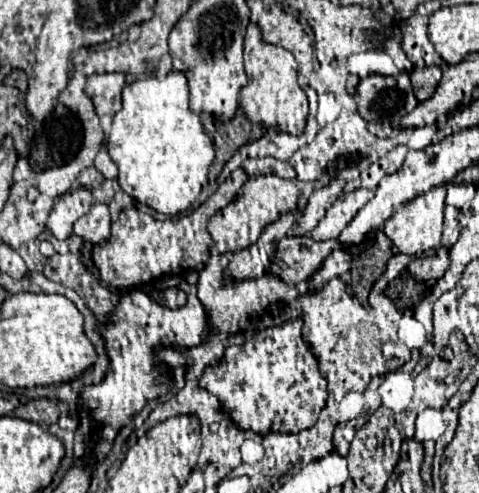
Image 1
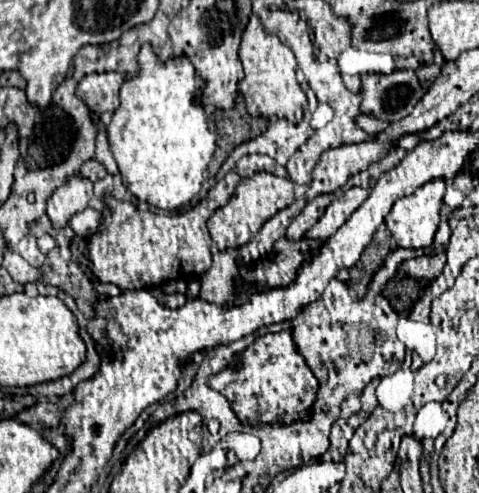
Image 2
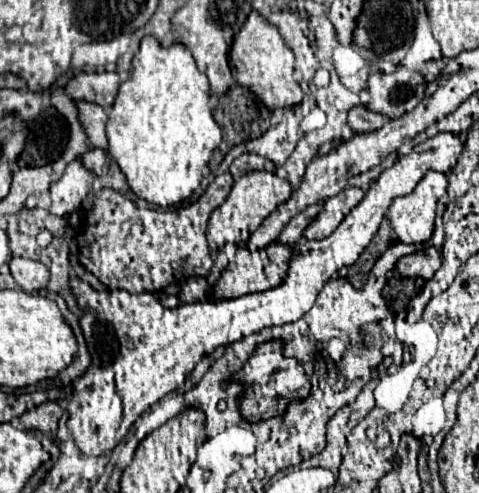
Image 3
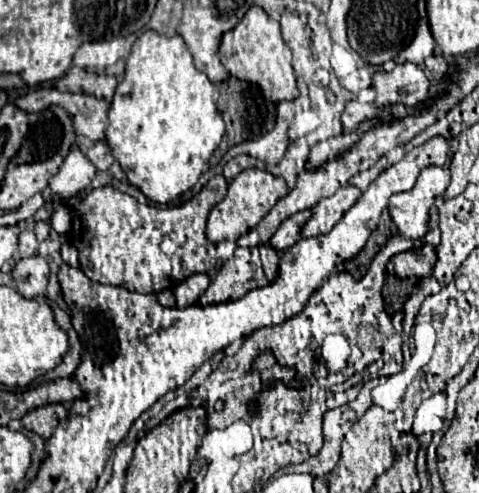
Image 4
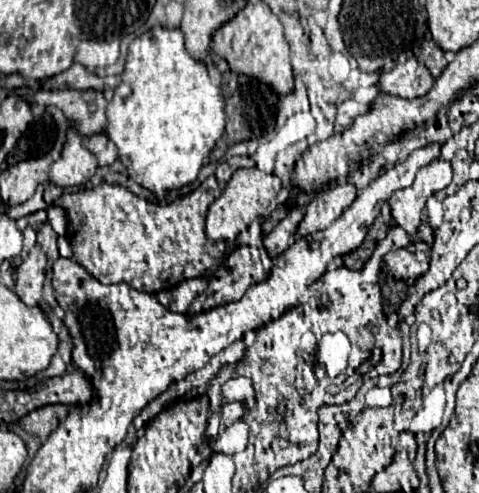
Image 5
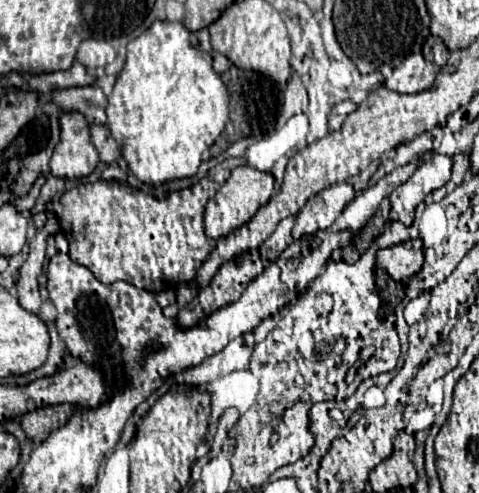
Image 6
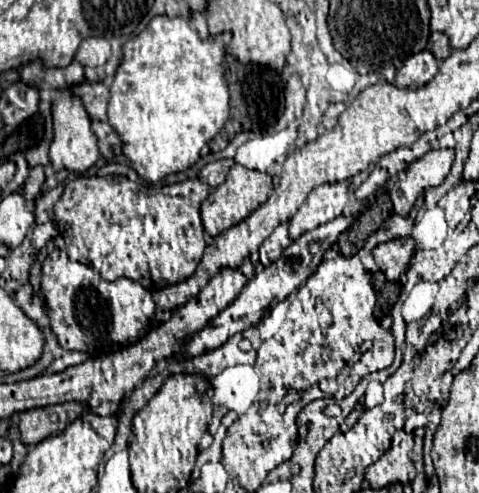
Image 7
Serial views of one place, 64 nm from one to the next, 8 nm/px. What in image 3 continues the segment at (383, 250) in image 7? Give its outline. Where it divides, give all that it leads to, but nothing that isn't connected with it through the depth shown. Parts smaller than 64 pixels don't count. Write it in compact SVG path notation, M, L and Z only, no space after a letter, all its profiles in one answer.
M430 246L430 248L422 250L422 252L416 252L416 254L400 258L396 268L406 278L424 278L424 280L430 280L438 272L440 260L442 260L440 250Z

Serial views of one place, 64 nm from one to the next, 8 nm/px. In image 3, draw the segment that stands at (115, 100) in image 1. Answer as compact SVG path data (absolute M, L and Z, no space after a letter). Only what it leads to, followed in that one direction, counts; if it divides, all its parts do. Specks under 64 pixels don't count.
M80 72L66 84L66 92L74 100L100 104L102 108L110 108L114 104L118 88L120 88L120 76L116 72L102 72L102 74Z

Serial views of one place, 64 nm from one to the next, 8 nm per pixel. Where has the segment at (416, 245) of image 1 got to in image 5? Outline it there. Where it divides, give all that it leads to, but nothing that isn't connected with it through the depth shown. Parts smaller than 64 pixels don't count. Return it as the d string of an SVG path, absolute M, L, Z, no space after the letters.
M434 160L428 166L420 168L416 180L410 188L398 190L390 196L388 204L392 208L394 222L404 228L410 236L416 236L418 226L422 224L422 212L426 200L436 192L448 188L452 182L452 168L446 160Z

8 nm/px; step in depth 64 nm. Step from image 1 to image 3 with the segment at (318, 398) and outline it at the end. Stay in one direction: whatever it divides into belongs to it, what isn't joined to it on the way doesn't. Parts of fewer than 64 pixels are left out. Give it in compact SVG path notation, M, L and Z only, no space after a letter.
M268 340L264 344L258 344L244 368L230 378L244 386L244 392L238 396L238 404L242 418L250 424L282 416L288 410L288 404L292 404L292 400L306 400L310 396L312 384L310 376L304 372L304 366L296 358L288 358L282 352L284 340Z

